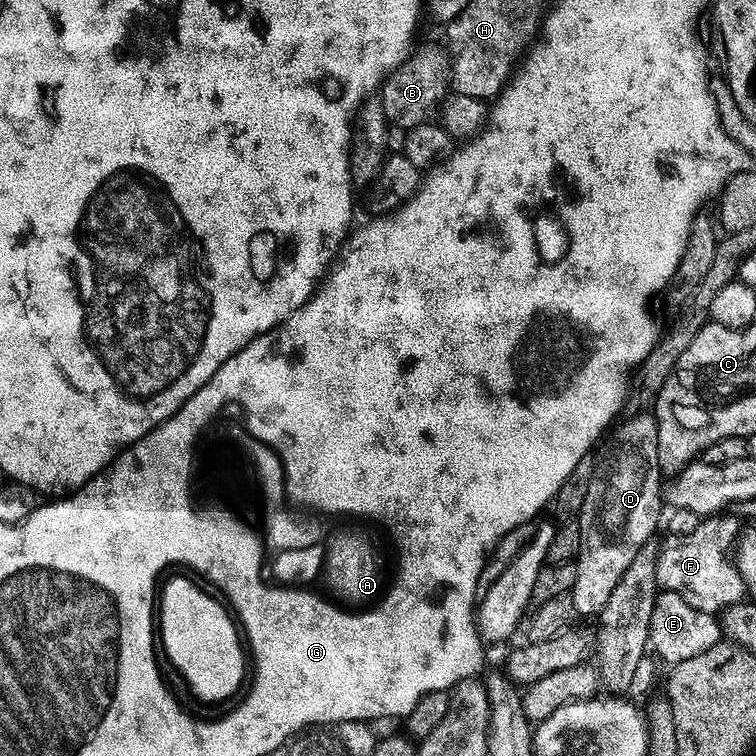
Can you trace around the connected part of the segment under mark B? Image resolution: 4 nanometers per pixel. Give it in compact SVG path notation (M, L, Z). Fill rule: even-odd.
M441 48L413 51L407 62L384 82L378 93L378 102L391 127L409 130L427 124L433 119L432 111L444 104L452 88L452 62L449 53Z

